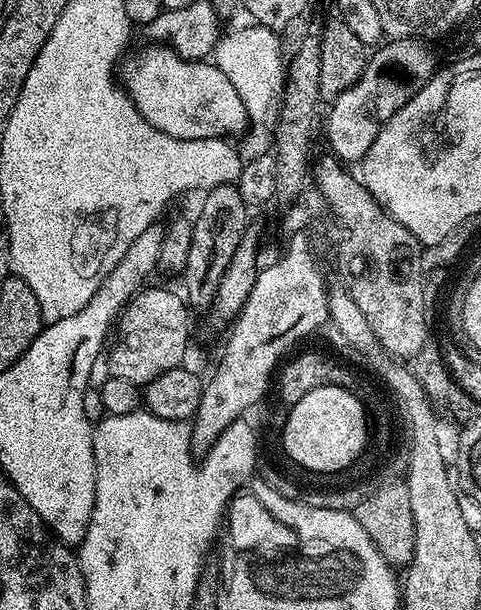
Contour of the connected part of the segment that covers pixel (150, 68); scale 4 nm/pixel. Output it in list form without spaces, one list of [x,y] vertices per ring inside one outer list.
[[[149,43],[146,46],[146,49],[141,49],[134,55],[133,61],[126,63],[125,70],[123,70],[123,65],[119,77],[123,82],[125,92],[135,103],[139,115],[143,115],[143,119],[147,119],[151,127],[175,139],[187,139],[188,141],[212,137],[228,138],[229,133],[241,133],[244,129],[246,132],[249,116],[243,107],[243,101],[239,99],[239,93],[235,91],[235,87],[231,87],[227,75],[219,71],[216,63],[210,63],[208,60],[187,61],[164,43]]]

